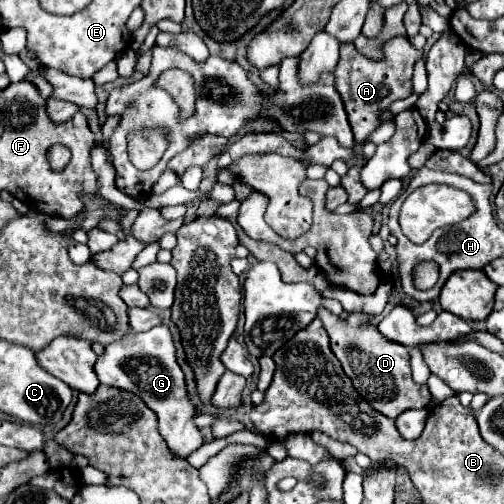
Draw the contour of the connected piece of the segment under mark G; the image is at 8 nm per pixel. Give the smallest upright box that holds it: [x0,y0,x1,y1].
[95,324,203,458]

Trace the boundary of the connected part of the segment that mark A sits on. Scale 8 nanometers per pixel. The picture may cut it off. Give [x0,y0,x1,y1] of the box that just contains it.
[335,36,423,144]

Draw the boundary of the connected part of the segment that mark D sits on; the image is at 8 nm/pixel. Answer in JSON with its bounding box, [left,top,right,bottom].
[317,308,431,420]

